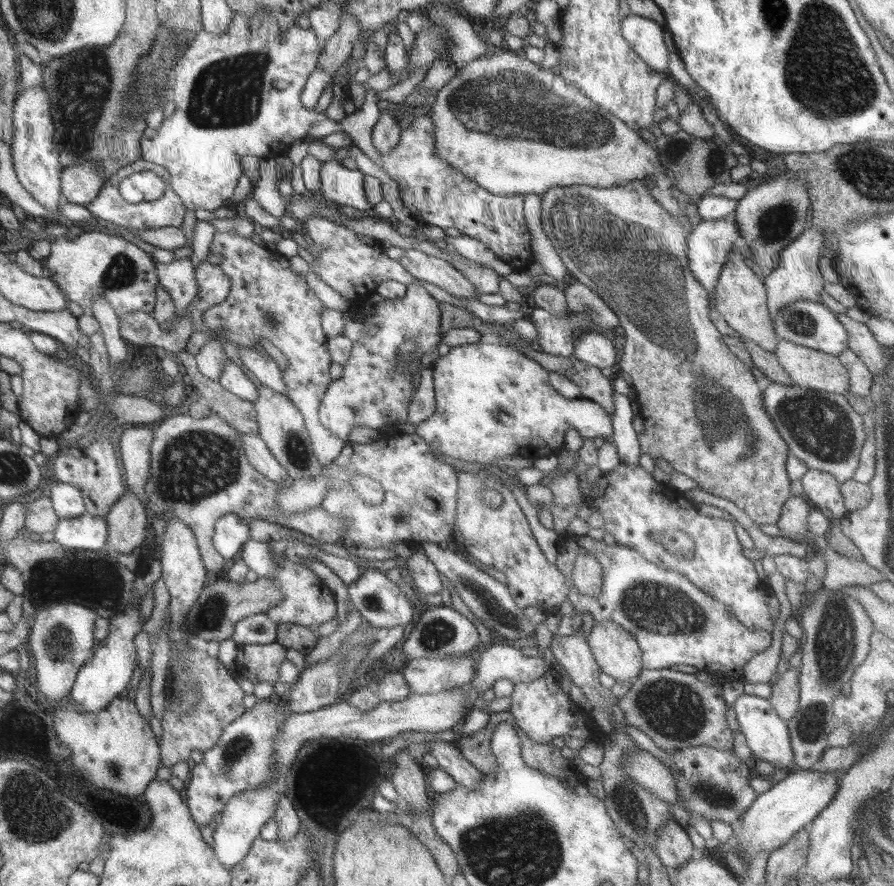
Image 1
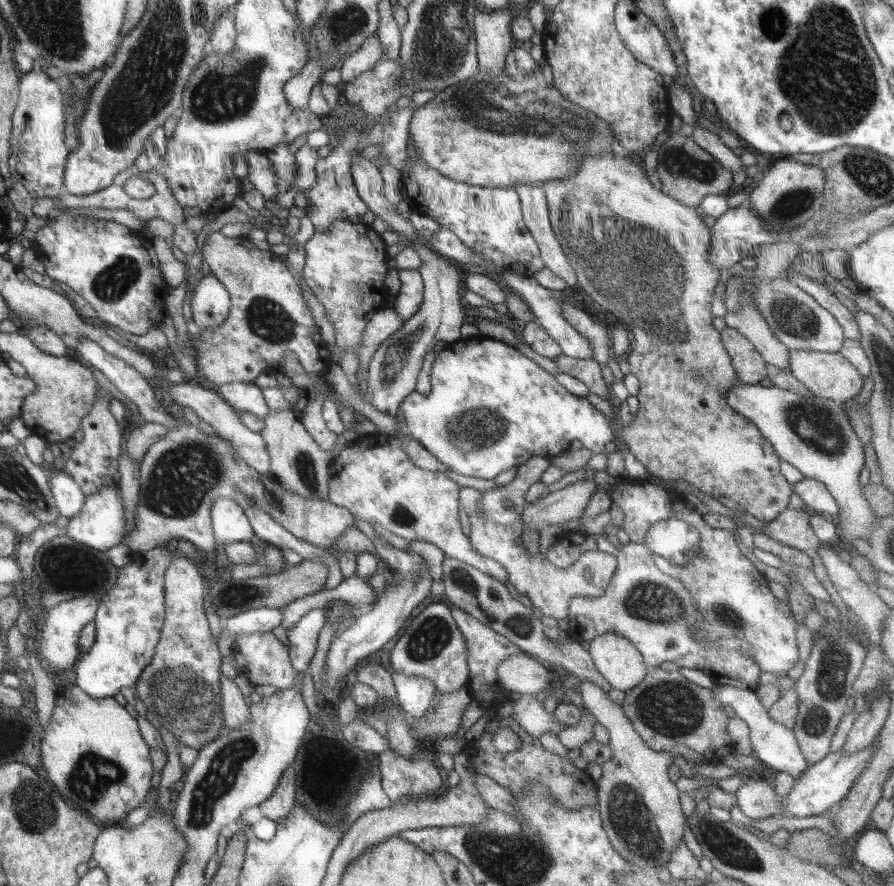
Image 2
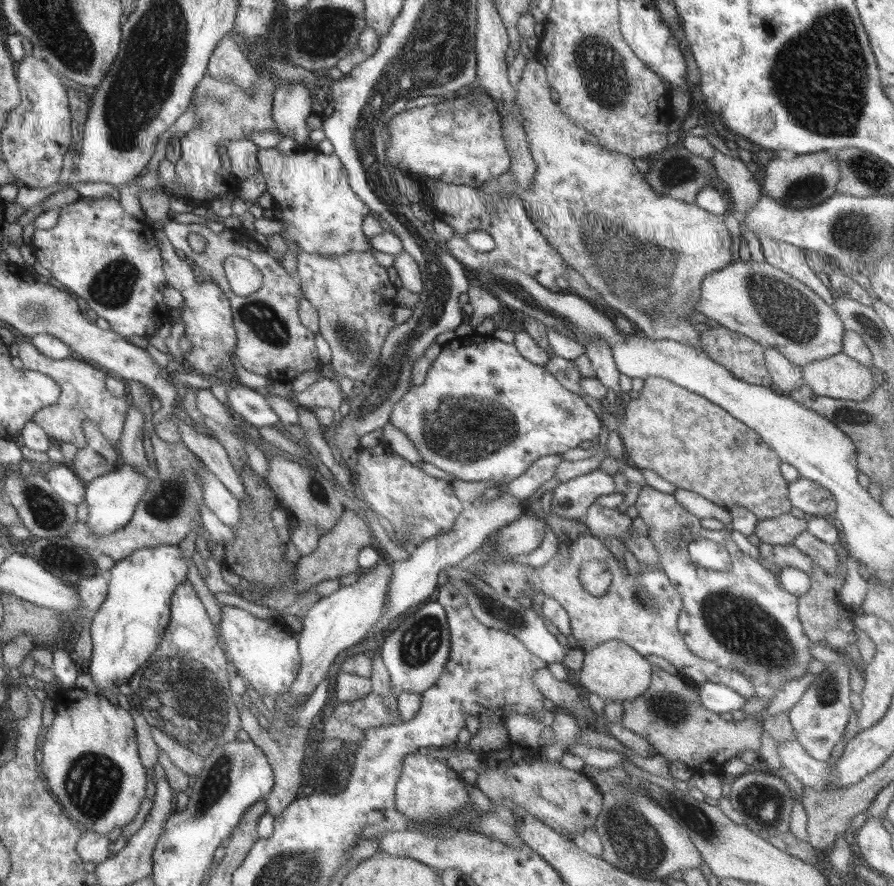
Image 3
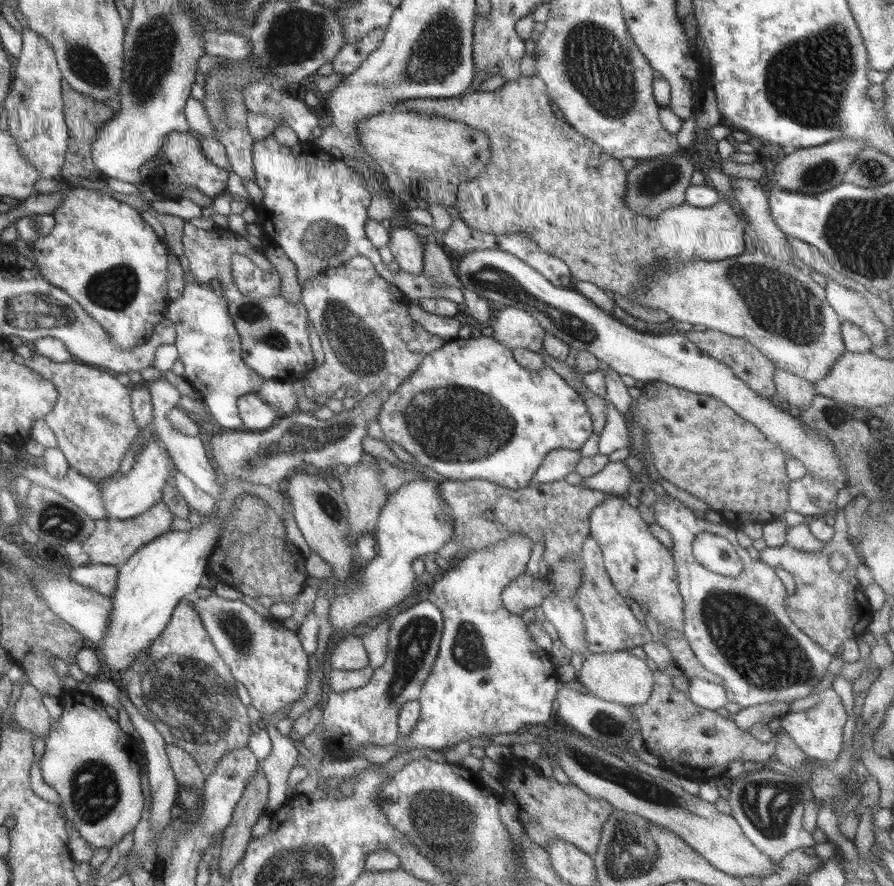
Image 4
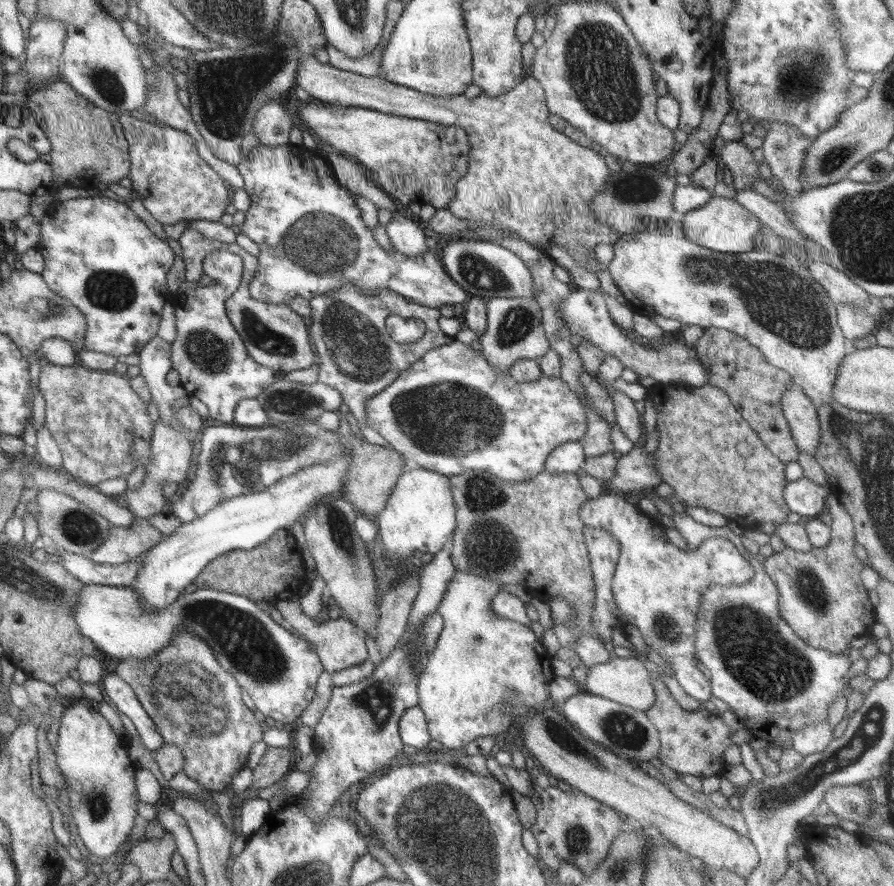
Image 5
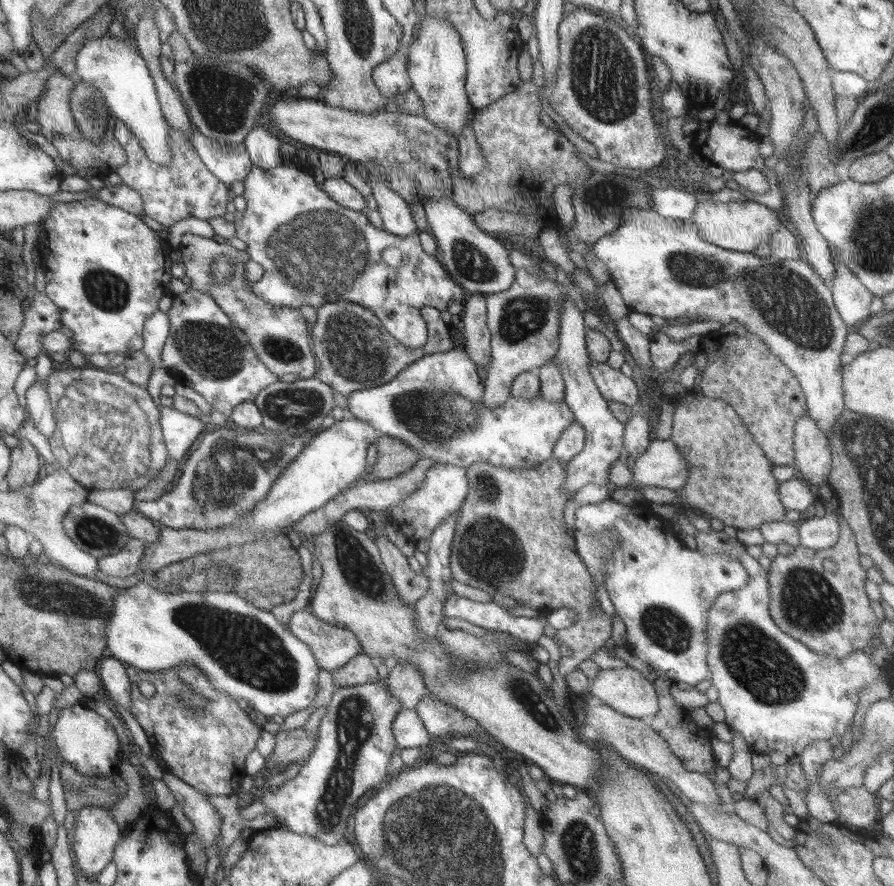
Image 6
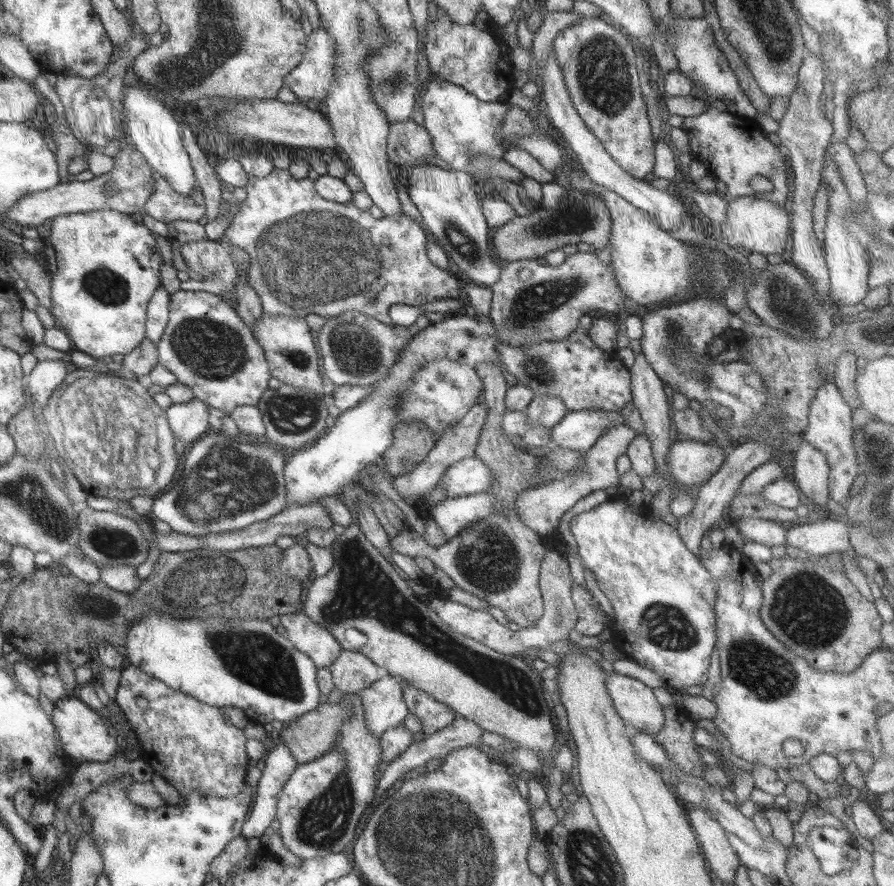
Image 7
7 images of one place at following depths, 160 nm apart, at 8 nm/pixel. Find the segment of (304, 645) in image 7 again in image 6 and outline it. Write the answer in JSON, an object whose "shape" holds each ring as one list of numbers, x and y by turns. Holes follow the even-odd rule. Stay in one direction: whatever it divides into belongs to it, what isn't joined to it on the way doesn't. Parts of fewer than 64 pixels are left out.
{"shape":[[308,609,292,614,288,631,308,645,321,669,330,672,362,653,356,635,347,629,322,622]]}

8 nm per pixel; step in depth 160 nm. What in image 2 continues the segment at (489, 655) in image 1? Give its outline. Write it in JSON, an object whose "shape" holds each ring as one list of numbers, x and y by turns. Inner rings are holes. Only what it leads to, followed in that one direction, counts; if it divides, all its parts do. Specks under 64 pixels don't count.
{"shape":[[519,652,509,656,498,667,500,685,510,692,520,692,521,695,538,695,538,692,548,692,552,689,551,670,546,669,540,661,537,662,527,653]]}

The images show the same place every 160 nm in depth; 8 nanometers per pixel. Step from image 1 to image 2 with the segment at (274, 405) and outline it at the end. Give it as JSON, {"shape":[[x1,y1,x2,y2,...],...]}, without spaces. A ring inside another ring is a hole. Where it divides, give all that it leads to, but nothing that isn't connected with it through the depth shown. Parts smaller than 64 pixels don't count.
{"shape":[[292,409,271,410,263,421,265,427,260,434,270,454,268,475,272,476,284,490,291,490,306,500,320,498,328,501,330,465,339,450,353,444,360,435,356,431,346,429,341,435,337,435,337,443,333,450,328,452,321,449]]}

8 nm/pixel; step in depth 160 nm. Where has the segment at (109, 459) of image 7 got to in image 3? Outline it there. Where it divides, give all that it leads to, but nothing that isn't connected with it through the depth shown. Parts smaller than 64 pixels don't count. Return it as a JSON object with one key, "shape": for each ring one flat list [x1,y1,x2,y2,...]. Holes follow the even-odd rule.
{"shape":[[27,338,17,339,16,344,18,345,18,358,22,360,24,368,41,371,41,374,48,375,61,387,60,400,53,406,39,410,33,421,39,424,50,438,56,439,60,443,69,442,76,448,84,448,87,443,82,424,84,424,84,420,87,420,87,424,90,422,90,424,98,426,98,430,118,450,122,428,125,428,124,416,128,410,128,400,132,400,132,396,127,393,116,398,114,394,110,394,110,390,106,388,106,382,104,382,106,374,86,361,73,358,66,360,48,358]]}

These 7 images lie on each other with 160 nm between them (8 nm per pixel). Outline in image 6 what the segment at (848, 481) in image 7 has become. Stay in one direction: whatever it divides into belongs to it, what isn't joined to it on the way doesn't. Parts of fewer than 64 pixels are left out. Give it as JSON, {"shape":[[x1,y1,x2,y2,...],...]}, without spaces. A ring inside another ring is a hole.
{"shape":[[632,207,624,209,621,213,619,225,611,230,605,238,599,239,593,243,591,248,593,249,594,254,596,254,596,256,608,267,611,281,620,291,630,312,636,311,642,314,661,316,668,322,680,322,682,320,690,320,692,322,716,320,723,325,727,325,732,321,741,322,752,334,760,337,767,344,767,347,770,348,786,368,794,372,796,378,799,380,799,386,805,394,807,414,811,416,812,420,816,421,816,426,828,436,828,434,831,433,831,430,833,430,835,422,840,416,842,416,845,409,847,409,842,386,843,367,841,365,840,357,849,328,842,320,842,317,839,315,839,312,835,307,831,287,822,280,822,277,819,277,818,274,816,274,816,271,805,260,778,260,778,258,772,254,766,257,760,257,760,255,756,255,755,253,726,250,711,242,706,242,705,239,699,236,697,225,691,219,676,224,674,220,662,217,650,208,643,209]]}

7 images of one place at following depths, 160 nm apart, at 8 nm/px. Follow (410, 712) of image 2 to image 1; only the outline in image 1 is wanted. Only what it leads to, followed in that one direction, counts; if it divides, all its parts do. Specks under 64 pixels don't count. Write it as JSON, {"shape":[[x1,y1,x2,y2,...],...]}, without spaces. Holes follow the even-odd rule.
{"shape":[[437,656,416,658,404,672,404,680,412,694,436,695,451,688,470,684,474,673,474,659,466,656]]}

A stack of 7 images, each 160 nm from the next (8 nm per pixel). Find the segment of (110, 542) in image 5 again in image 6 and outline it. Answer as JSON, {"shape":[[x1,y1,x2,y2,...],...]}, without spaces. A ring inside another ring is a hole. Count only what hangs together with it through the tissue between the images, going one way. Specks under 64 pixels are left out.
{"shape":[[129,536,126,546,120,552,97,560,98,569,107,576,128,578,137,572,146,545,143,540]]}

